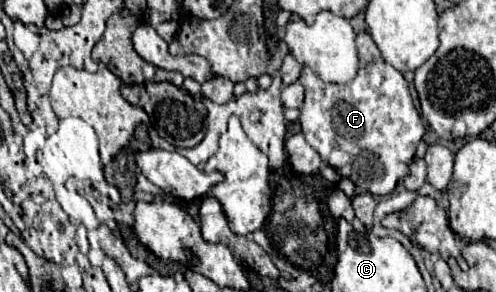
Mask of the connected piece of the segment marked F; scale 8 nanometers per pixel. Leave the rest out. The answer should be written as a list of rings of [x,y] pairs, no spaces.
[[[368,32],[356,36],[360,54],[358,76],[348,84],[322,82],[308,66],[304,66],[298,82],[306,88],[306,98],[300,108],[300,126],[306,142],[320,154],[324,162],[334,150],[348,154],[348,162],[336,172],[354,182],[356,188],[374,196],[386,196],[396,188],[396,182],[408,174],[408,164],[414,158],[416,146],[426,128],[412,102],[406,78],[392,68],[372,42]]]

